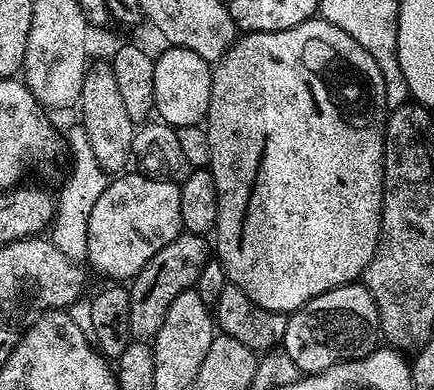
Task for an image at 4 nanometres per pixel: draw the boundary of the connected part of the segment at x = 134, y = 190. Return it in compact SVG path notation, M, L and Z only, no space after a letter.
M122 173L110 181L103 196L95 200L95 208L91 208L91 216L87 220L87 262L99 273L106 274L109 280L136 278L137 273L147 264L147 260L151 260L151 256L159 252L159 248L171 244L171 240L175 240L183 232L179 216L180 185L164 177L148 178L145 174L129 173Z

